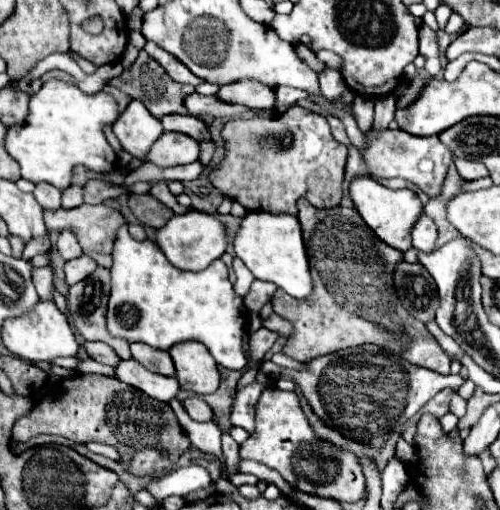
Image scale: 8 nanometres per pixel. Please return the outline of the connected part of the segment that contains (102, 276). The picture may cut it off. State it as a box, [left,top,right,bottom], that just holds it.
[68,267,130,359]

